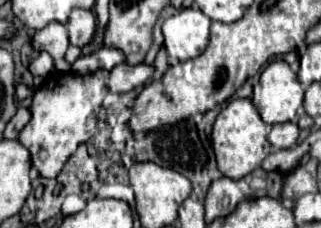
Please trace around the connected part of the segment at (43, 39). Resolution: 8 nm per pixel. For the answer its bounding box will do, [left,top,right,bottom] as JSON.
[32,23,70,71]

